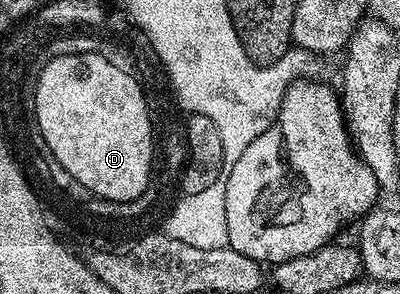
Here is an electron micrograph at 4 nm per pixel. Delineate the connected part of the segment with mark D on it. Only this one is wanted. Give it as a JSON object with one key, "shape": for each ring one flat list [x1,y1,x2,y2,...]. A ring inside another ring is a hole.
{"shape":[[54,55,44,67,44,72,37,74,36,94,39,96,38,129,48,144,50,153,59,162,66,164,74,171,74,181,85,187,96,187,100,195,132,195,136,187,144,187,144,165,149,161,148,118,145,115,144,101,140,91,136,91,136,83,128,79,128,75,112,75,112,67,104,67,104,59,91,59,88,55]]}

